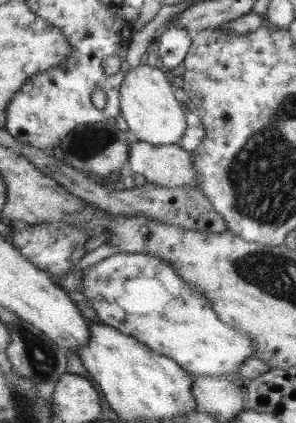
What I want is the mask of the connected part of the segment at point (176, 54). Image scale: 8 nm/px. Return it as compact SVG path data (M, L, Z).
M167 26L156 36L159 60L164 70L179 66L190 45L190 34L179 26Z

